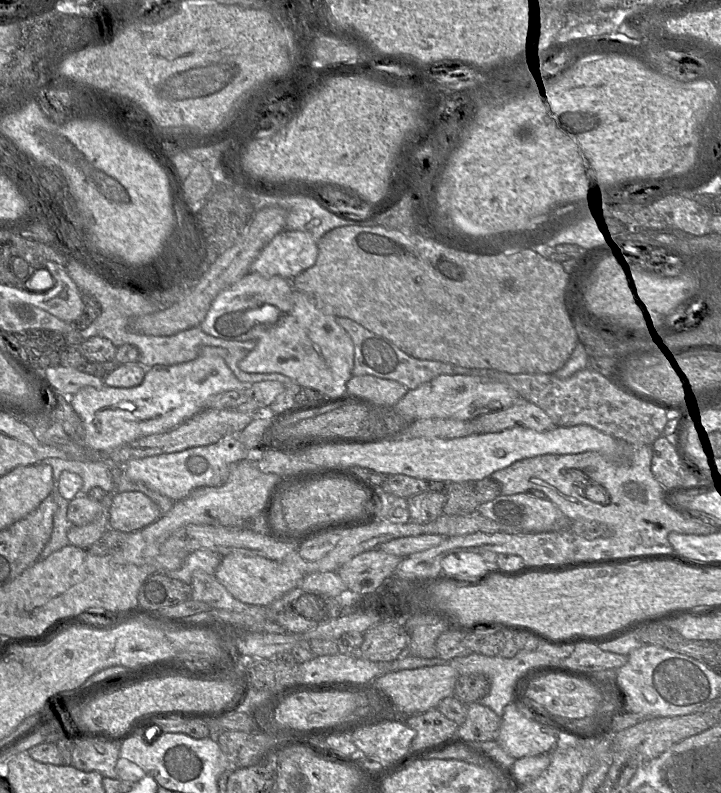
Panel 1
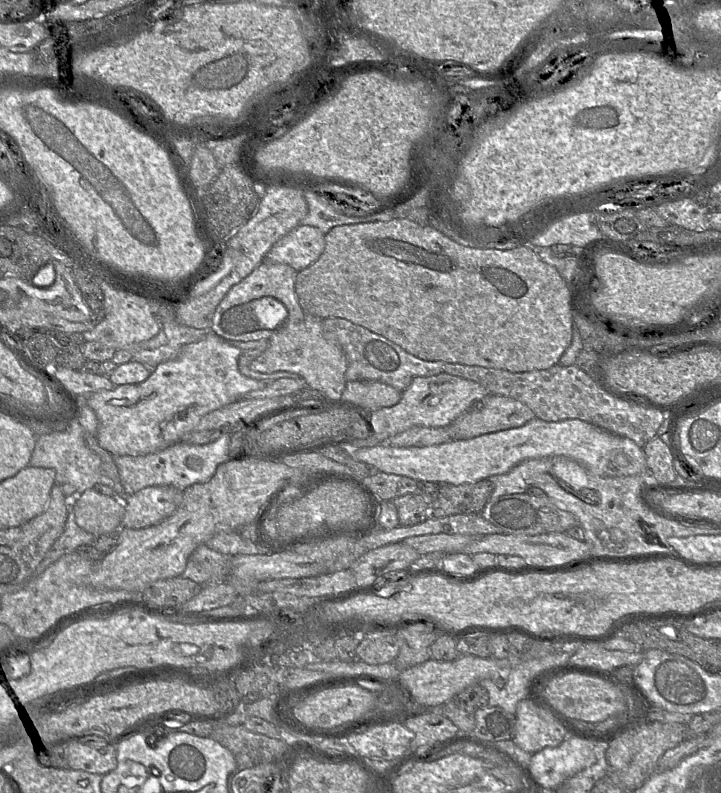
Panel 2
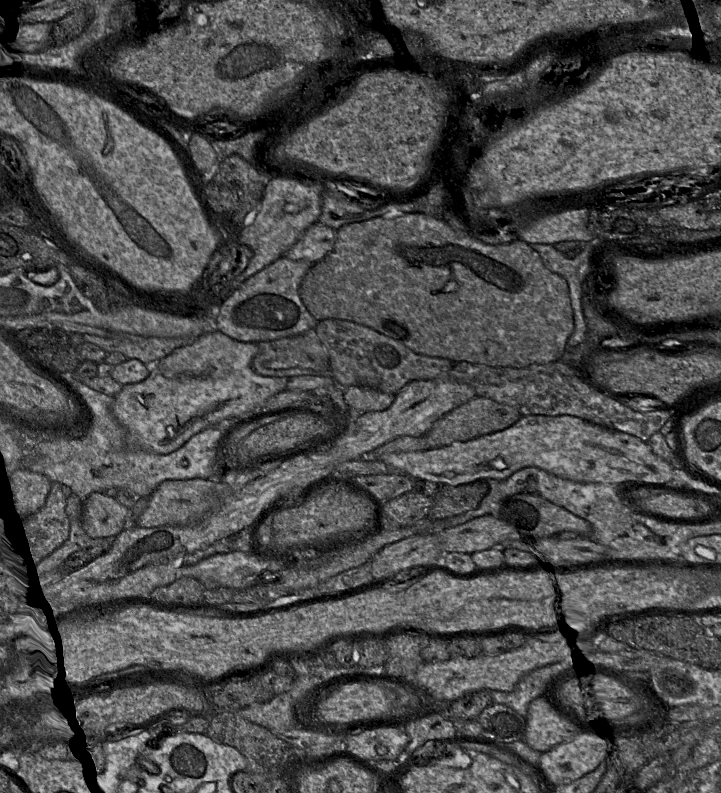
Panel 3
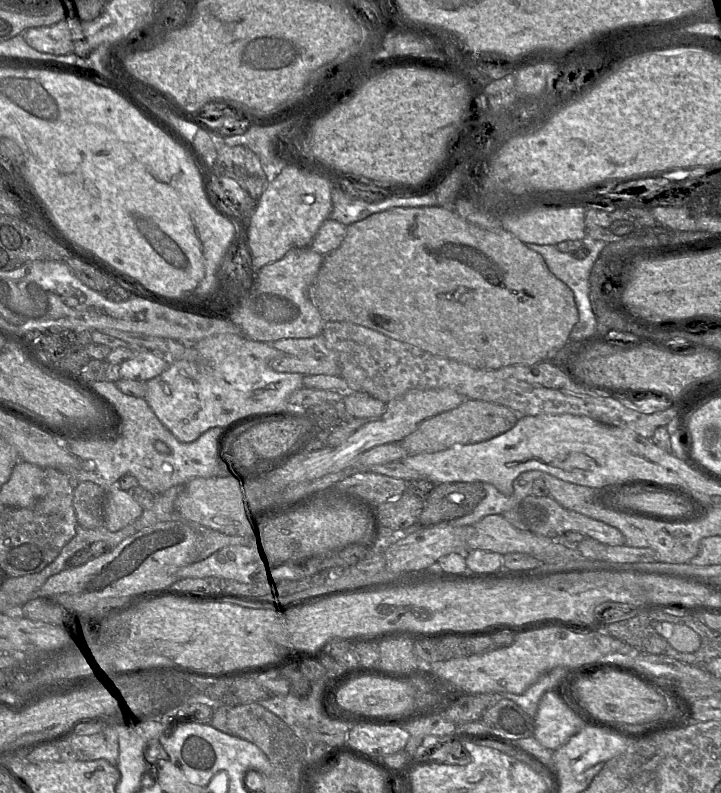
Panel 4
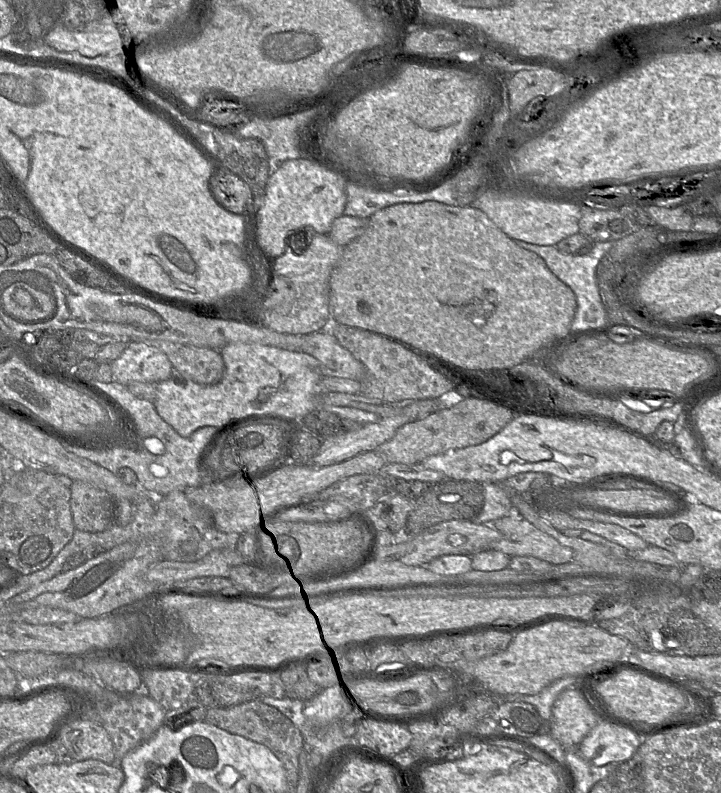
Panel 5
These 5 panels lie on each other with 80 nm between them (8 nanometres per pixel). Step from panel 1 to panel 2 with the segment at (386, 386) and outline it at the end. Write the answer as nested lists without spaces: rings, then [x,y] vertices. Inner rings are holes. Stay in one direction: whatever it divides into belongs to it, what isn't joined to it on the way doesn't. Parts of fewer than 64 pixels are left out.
[[[375,380],[346,382],[342,398],[364,411],[377,410],[397,404],[403,391]]]

